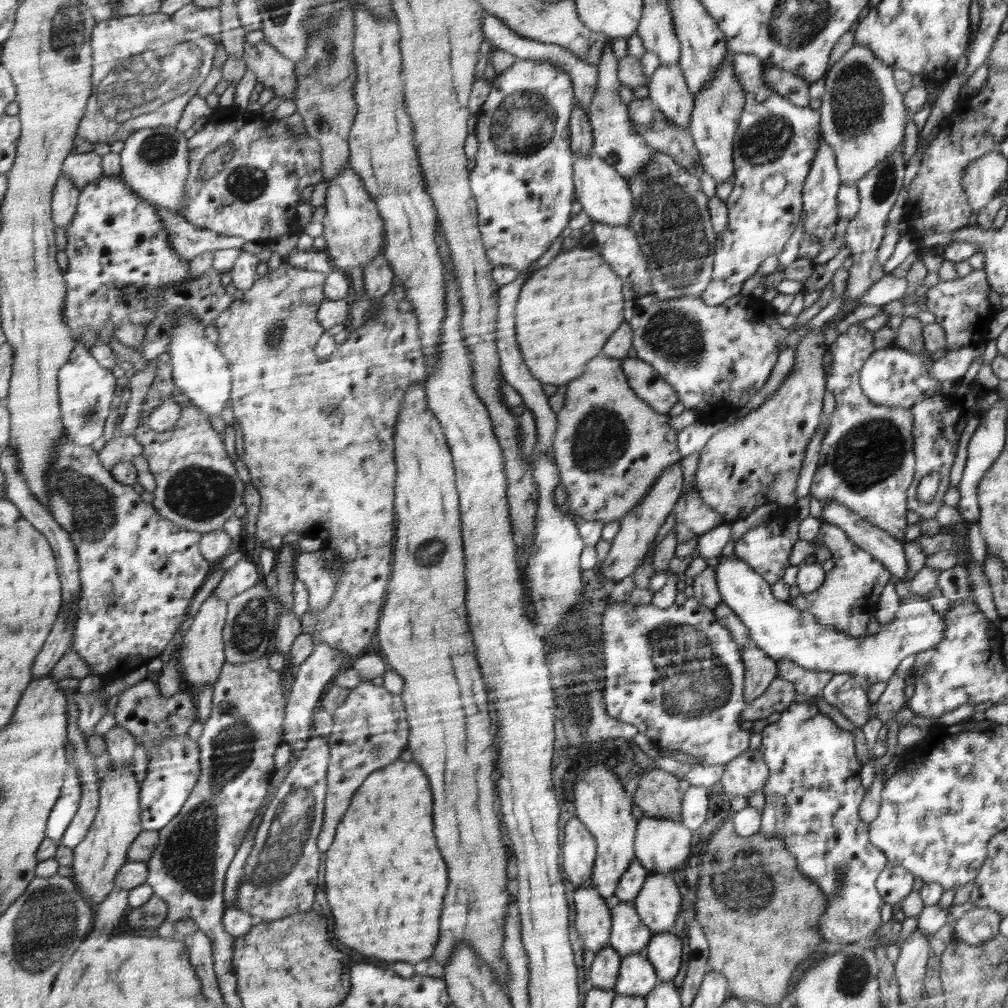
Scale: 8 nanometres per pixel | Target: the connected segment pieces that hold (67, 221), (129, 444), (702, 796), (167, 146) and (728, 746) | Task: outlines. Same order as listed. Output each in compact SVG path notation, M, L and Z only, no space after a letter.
M62 174L53 200L53 216L58 227L67 231L74 221L81 200L81 190L70 175Z
M123 433L107 443L100 454L104 466L113 471L124 462L133 462L134 458L144 456L144 450L143 444L131 433Z
M690 785L683 796L682 820L692 831L700 828L707 819L708 814L708 788Z
M174 126L143 128L125 141L123 158L123 176L127 183L136 189L145 200L155 202L158 206L182 213L186 199L186 186L191 178L191 145L187 133Z
M694 597L687 598L682 605L672 605L668 608L658 608L656 605L641 605L634 603L608 603L602 615L603 631L603 654L601 664L604 669L605 684L603 688L603 701L607 713L622 722L637 726L660 749L677 750L697 756L701 764L726 764L732 759L738 758L744 751L748 750L750 734L748 730L740 728L740 712L745 710L745 679L746 665L743 663L742 649L734 639L732 632L715 616L712 609L704 605Z

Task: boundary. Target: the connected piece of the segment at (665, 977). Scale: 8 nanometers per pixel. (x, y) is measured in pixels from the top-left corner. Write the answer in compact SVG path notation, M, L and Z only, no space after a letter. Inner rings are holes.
M669 931L656 933L644 955L654 965L660 983L672 981L682 964L682 942Z

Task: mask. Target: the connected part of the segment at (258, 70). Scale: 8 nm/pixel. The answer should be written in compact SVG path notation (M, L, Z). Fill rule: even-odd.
M246 40L243 60L247 68L254 71L257 82L272 89L274 96L293 99L298 84L295 63L284 58L278 49L265 42L250 44Z

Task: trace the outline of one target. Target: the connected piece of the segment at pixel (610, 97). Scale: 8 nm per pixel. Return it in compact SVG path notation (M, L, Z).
M610 43L604 48L603 59L597 64L598 82L597 89L594 91L592 102L587 117L593 128L593 147L592 151L596 153L602 160L607 161L620 173L620 176L627 178L635 178L637 174L649 163L653 157L655 149L645 143L635 128L631 125L628 116L627 105L619 99L619 86L624 85L617 77L617 62Z

